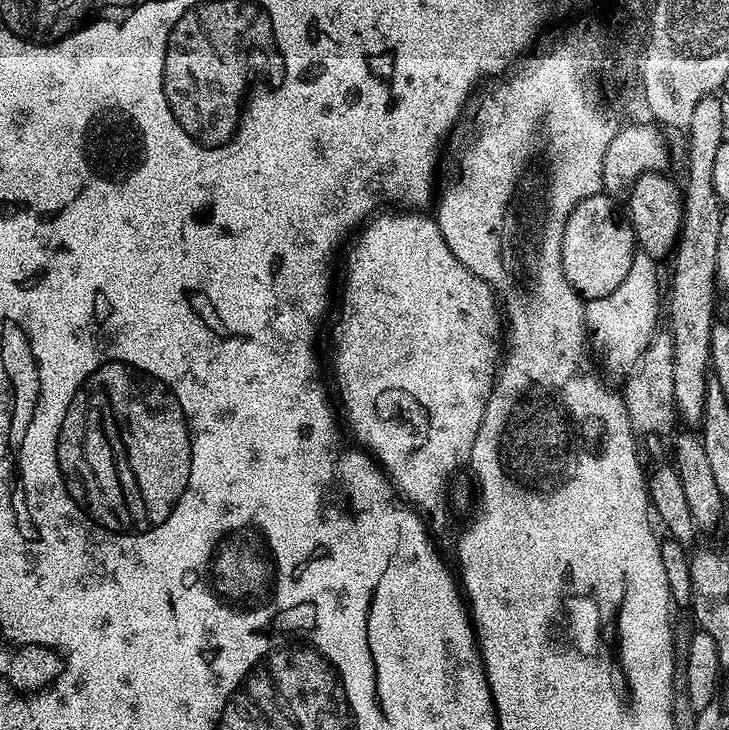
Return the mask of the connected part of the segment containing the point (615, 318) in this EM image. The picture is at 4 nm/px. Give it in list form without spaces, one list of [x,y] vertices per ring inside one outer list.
[[[637,251],[630,272],[622,284],[608,297],[589,300],[584,305],[584,322],[590,333],[590,344],[599,363],[612,372],[623,373],[646,350],[652,336],[658,331],[656,319],[662,316],[662,288],[656,277],[657,261],[645,252]]]

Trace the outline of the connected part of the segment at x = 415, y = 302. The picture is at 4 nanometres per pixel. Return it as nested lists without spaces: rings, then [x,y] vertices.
[[[420,210],[403,211],[392,212],[389,216],[373,215],[359,229],[355,237],[356,245],[348,252],[348,261],[344,264],[344,297],[340,300],[340,313],[337,314],[336,325],[332,328],[332,372],[336,375],[336,392],[340,395],[339,407],[342,409],[343,419],[344,416],[348,419],[349,430],[365,444],[361,445],[384,469],[397,493],[411,507],[423,513],[431,527],[436,529],[448,520],[448,504],[444,501],[448,496],[448,479],[455,474],[459,464],[469,463],[478,426],[482,426],[482,414],[494,383],[494,361],[497,359],[495,340],[496,335],[499,332],[501,335],[502,332],[502,316],[497,308],[496,293],[482,278],[478,278],[478,274],[466,270],[466,266],[458,262],[458,258],[454,258],[435,219],[431,215],[423,216],[425,213]]]

